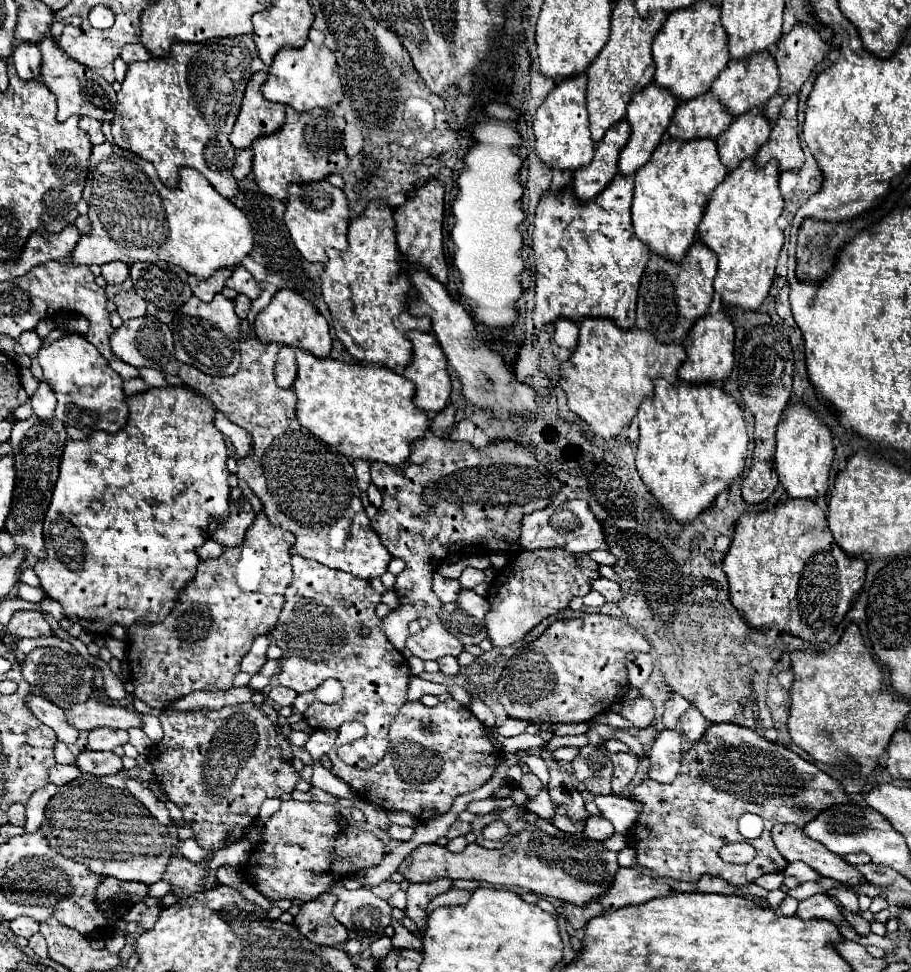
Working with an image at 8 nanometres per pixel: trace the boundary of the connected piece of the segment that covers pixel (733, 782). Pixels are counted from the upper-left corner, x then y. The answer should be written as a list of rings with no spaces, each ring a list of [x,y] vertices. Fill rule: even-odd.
[[[713,724],[705,738],[697,744],[693,744],[687,752],[683,752],[683,766],[677,778],[667,784],[667,806],[663,802],[653,802],[653,812],[639,812],[639,818],[633,826],[633,836],[637,838],[635,848],[635,862],[651,872],[655,872],[661,878],[673,878],[673,880],[685,880],[695,882],[701,874],[715,874],[725,878],[727,882],[733,882],[737,886],[745,886],[753,882],[755,878],[769,874],[769,872],[781,872],[787,862],[783,856],[779,856],[779,850],[775,848],[771,840],[771,828],[775,824],[807,824],[811,822],[817,812],[837,804],[837,802],[849,802],[847,794],[843,792],[841,784],[819,770],[813,762],[803,760],[795,752],[787,750],[785,746],[777,742],[769,742],[763,736],[755,734],[749,728],[741,728],[735,724]],[[745,814],[757,814],[765,822],[765,830],[759,838],[747,840],[755,848],[755,858],[749,864],[737,866],[723,862],[719,858],[719,848],[727,842],[745,842],[745,838],[737,830],[737,820]]]

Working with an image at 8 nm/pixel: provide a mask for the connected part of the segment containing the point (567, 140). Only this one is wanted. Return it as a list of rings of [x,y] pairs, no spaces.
[[[585,74],[559,82],[535,114],[535,120],[533,120],[535,156],[551,170],[579,170],[593,160],[595,144],[589,134],[585,88],[587,88]]]

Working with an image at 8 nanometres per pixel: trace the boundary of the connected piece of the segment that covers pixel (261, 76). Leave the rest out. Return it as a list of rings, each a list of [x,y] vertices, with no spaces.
[[[257,72],[245,88],[243,104],[231,132],[231,144],[237,150],[249,148],[255,138],[279,130],[285,122],[285,106],[279,102],[269,102],[261,94],[261,84],[265,78],[267,72]]]

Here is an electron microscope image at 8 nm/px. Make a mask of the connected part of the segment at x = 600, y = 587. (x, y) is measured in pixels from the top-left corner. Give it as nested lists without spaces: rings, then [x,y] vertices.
[[[597,578],[597,580],[593,580],[593,582],[591,582],[591,588],[597,590],[597,592],[601,592],[609,602],[615,602],[615,600],[621,598],[621,590],[619,590],[617,582],[611,582],[611,580],[607,580],[607,578]]]

